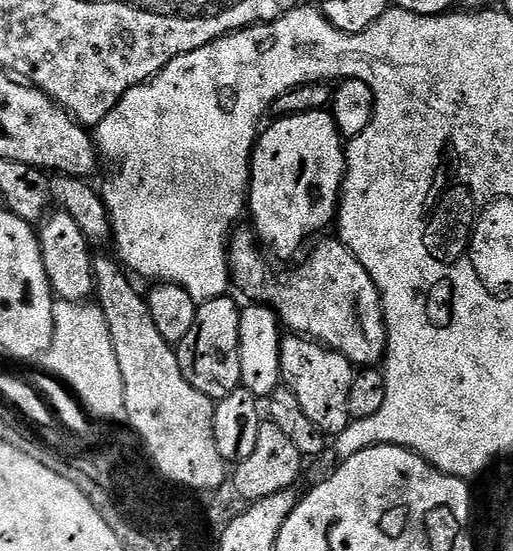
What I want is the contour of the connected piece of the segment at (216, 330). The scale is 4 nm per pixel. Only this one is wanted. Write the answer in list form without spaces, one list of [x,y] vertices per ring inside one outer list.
[[[226,295],[200,302],[195,311],[195,323],[191,326],[191,331],[187,331],[186,337],[175,346],[183,379],[187,379],[187,383],[191,383],[195,391],[203,391],[203,395],[207,395],[214,403],[227,399],[231,391],[242,388],[239,359],[242,306],[237,305],[236,299],[238,300],[236,296]]]

